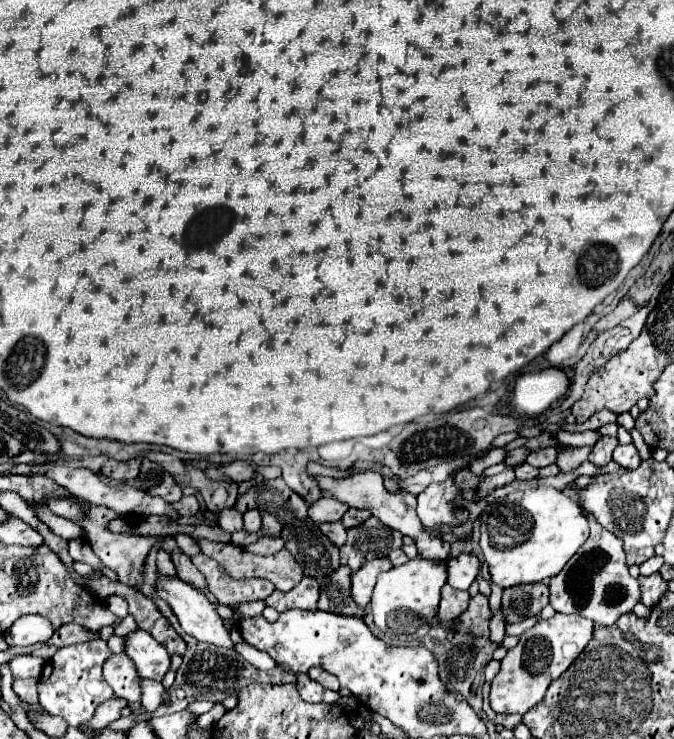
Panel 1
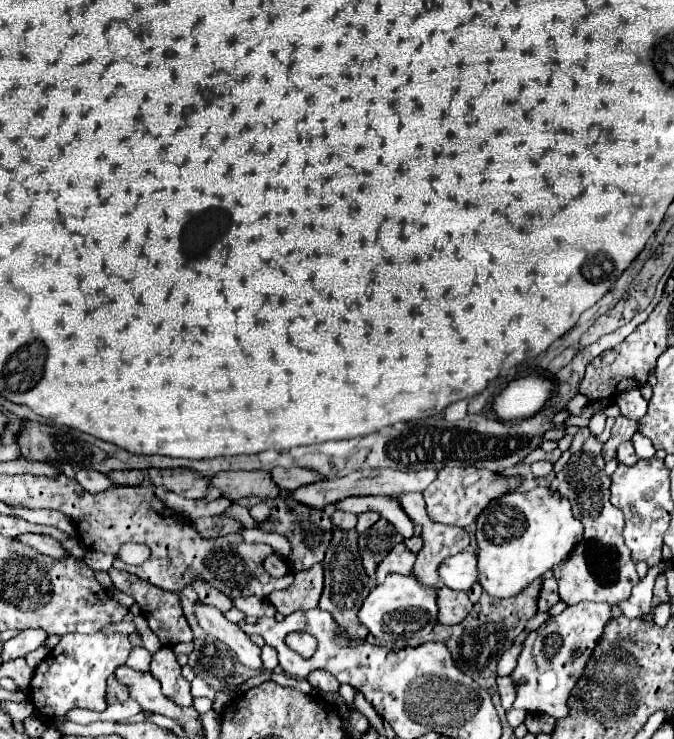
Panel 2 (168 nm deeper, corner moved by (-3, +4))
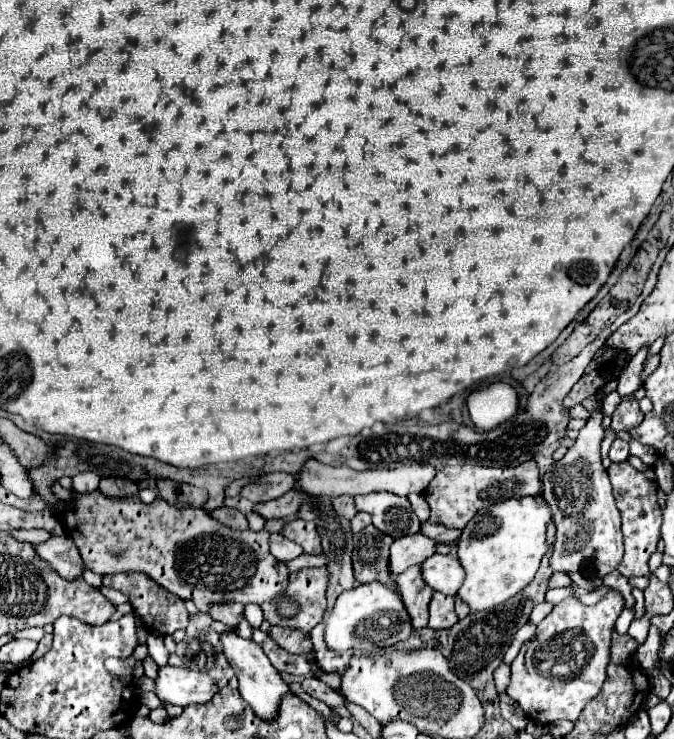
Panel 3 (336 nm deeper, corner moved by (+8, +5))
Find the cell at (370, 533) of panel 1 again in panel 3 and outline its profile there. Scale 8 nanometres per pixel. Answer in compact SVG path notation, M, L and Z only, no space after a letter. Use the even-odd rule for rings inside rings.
M367 526L359 534L353 534L353 572L361 584L381 582L391 590L397 590L389 574L389 546L393 538L379 532L375 526Z

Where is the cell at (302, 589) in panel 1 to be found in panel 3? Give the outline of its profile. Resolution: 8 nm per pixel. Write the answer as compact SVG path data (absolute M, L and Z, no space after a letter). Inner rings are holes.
M303 568L299 572L289 574L289 586L287 594L299 602L299 614L291 620L285 620L277 614L273 604L261 604L263 616L271 626L285 626L303 630L309 638L309 632L315 624L323 620L323 614L327 610L327 580L329 570L327 568Z

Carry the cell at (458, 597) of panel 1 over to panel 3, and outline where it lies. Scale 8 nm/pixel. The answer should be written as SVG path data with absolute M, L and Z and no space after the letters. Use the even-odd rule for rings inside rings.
M433 592L431 604L429 604L429 628L433 630L443 630L453 624L457 624L457 614L455 614L455 598L445 596L441 592Z

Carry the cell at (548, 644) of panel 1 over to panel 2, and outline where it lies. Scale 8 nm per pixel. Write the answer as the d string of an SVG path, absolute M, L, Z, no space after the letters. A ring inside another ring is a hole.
M578 603L566 607L560 615L550 617L540 629L532 631L522 645L516 669L510 679L516 683L514 709L536 711L552 715L554 719L566 717L566 701L570 697L572 685L582 675L586 661L590 659L596 641L602 635L606 621L610 619L610 605L606 603Z

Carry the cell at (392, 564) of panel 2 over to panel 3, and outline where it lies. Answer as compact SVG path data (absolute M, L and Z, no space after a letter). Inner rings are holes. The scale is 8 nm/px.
M421 532L413 536L397 538L391 546L391 564L389 564L393 578L403 570L407 570L409 566L421 564L425 558L433 556L435 548L437 548L437 542Z

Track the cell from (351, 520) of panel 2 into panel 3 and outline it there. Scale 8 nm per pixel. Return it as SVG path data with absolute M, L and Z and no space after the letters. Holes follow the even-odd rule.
M337 496L337 498L333 498L331 502L333 502L333 510L335 510L339 516L347 518L347 520L351 520L351 518L357 514L353 496Z

